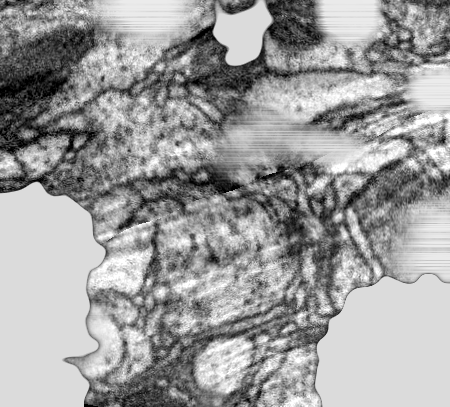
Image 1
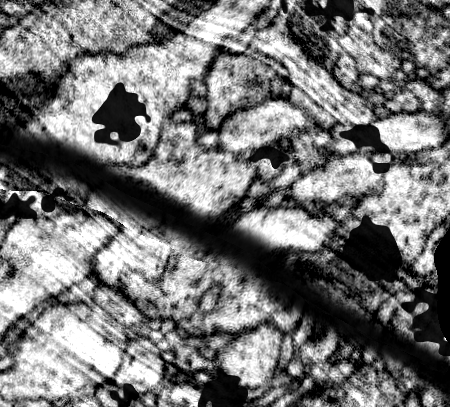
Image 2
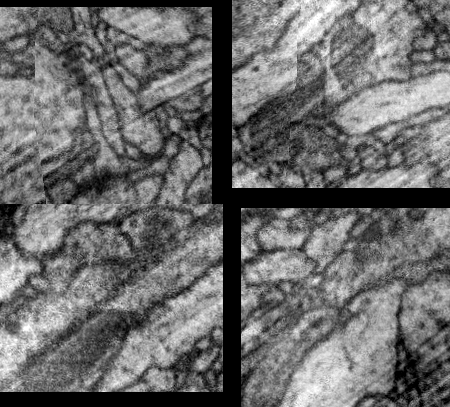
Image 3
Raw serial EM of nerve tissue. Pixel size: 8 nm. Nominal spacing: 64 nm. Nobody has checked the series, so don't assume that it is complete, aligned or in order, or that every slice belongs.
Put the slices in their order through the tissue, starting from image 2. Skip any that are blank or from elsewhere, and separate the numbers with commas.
2, 1, 3

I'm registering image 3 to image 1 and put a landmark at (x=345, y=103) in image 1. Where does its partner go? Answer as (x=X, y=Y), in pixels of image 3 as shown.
(x=394, y=113)

